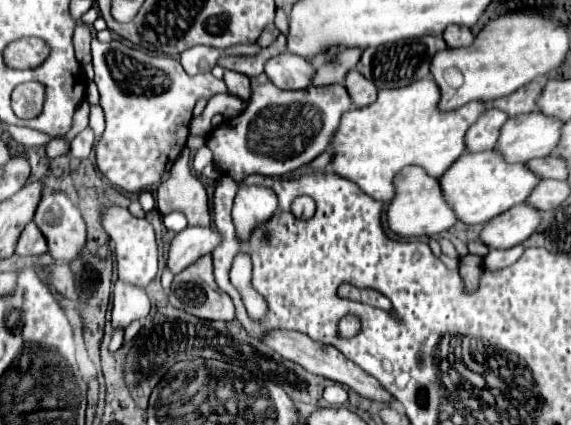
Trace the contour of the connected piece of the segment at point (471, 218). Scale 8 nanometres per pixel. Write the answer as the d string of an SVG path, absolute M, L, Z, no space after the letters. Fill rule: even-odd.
M485 151L485 153L463 153L439 179L439 187L443 191L445 203L453 209L455 217L465 225L485 223L507 209L519 205L529 197L529 191L537 185L537 175L529 173L523 163L509 165L507 161L501 161L497 153Z

